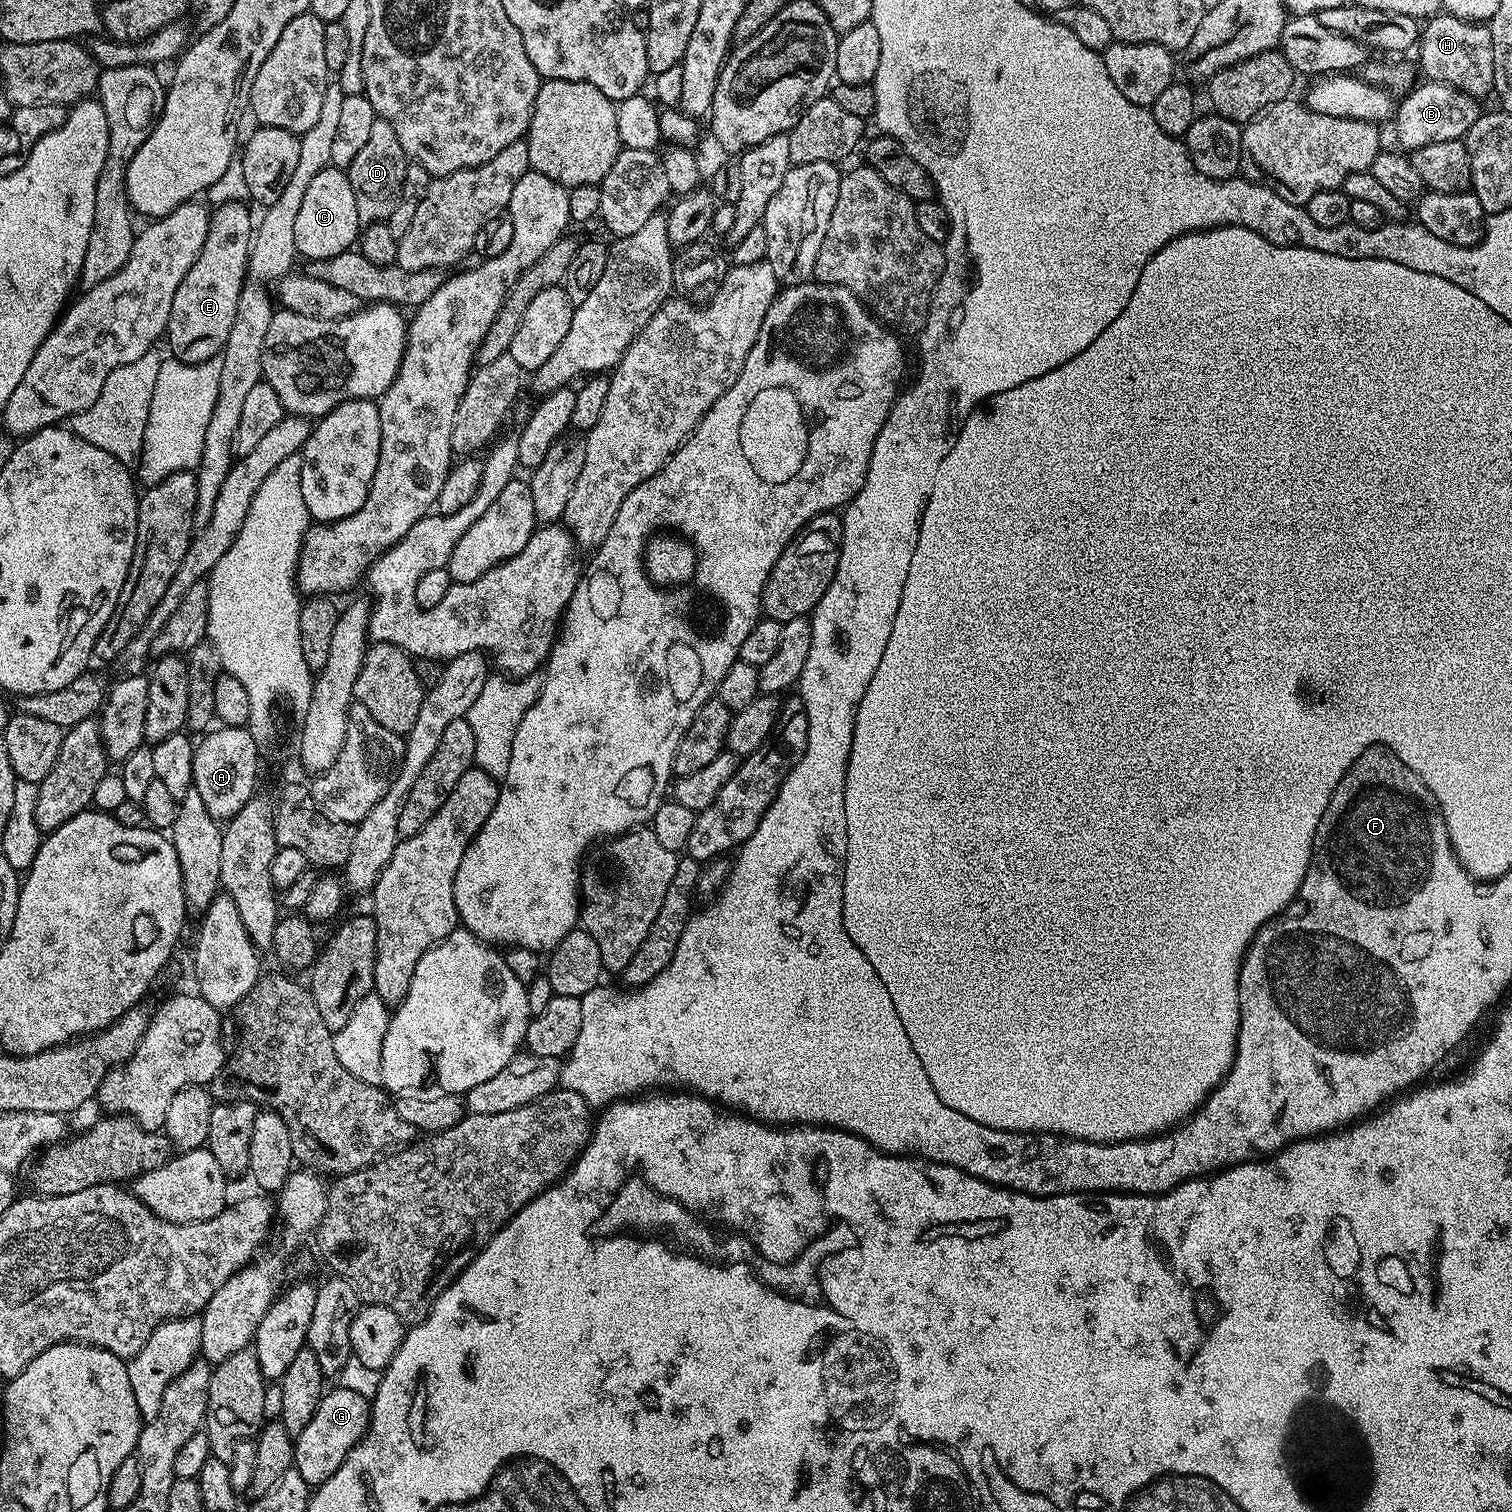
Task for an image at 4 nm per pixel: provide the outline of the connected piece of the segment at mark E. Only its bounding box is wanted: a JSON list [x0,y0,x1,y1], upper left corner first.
[166,203,254,363]

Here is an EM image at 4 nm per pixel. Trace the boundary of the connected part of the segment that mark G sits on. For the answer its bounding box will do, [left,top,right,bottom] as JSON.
[294,1386,370,1486]

